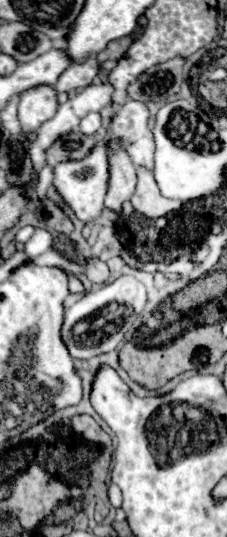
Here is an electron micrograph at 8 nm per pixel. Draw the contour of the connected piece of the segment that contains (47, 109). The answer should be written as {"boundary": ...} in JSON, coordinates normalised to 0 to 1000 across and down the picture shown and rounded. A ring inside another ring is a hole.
{"boundary":[[[176,160],[106,171],[79,190],[79,223],[97,231],[97,246],[159,246],[203,223],[220,223],[256,205],[247,171],[229,160]]]}

